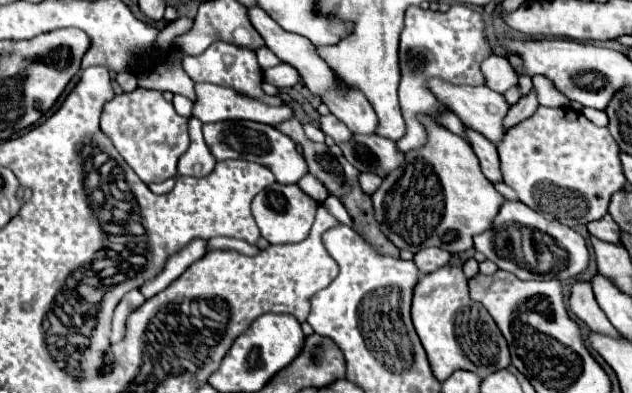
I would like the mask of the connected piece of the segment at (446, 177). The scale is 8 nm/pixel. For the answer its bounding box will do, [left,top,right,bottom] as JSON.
[373,117,505,253]

